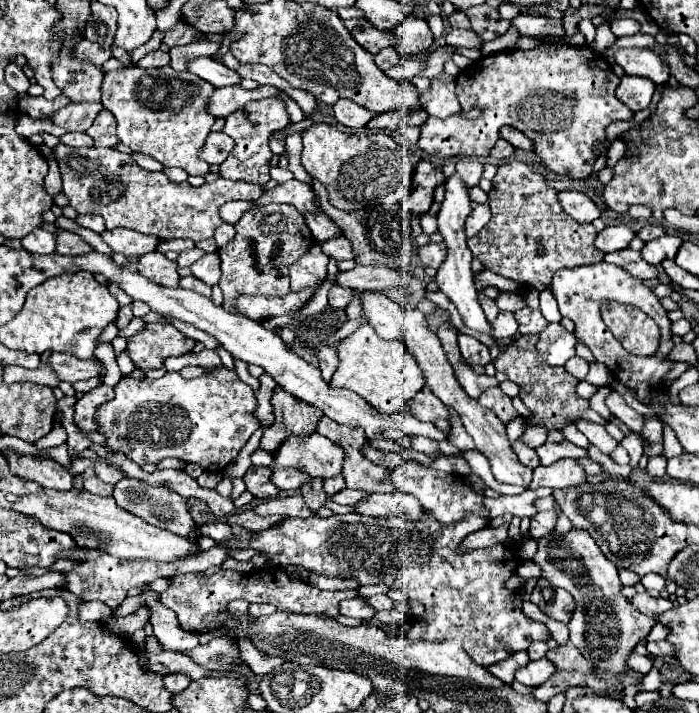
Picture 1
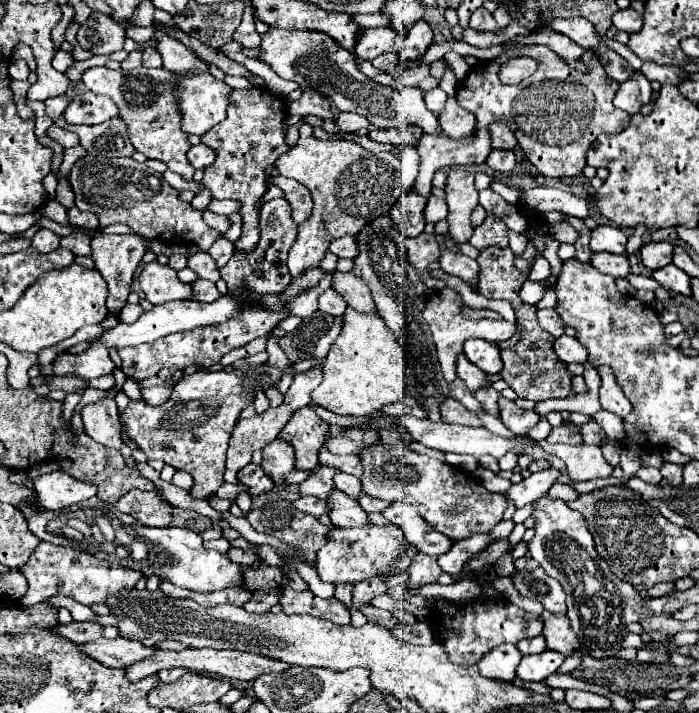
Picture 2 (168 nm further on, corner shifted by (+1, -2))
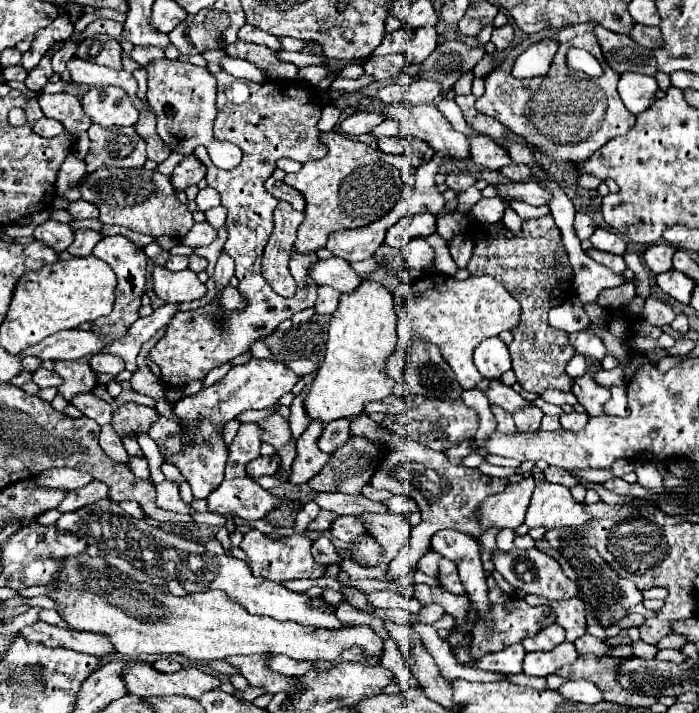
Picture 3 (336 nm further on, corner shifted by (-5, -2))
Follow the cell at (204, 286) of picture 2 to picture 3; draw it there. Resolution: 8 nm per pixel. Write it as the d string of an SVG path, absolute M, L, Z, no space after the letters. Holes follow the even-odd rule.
M226 285L220 293L222 295L220 295L218 301L220 301L222 307L226 307L226 309L242 309L244 307L244 301L242 301L242 297L240 297L240 293L238 293L236 287Z

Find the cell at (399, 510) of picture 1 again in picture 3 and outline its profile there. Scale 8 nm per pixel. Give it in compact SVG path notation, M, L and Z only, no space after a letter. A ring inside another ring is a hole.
M438 531L431 540L431 547L442 557L452 559L458 565L460 579L466 587L470 601L476 605L480 615L486 619L488 609L488 587L486 587L486 571L482 569L478 541L458 533L458 531Z

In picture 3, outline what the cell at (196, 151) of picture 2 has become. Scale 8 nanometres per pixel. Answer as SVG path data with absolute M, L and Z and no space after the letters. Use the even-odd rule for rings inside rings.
M192 153L190 157L186 157L172 173L172 185L174 189L186 189L188 185L198 183L200 179L204 179L206 175L206 167L204 163Z

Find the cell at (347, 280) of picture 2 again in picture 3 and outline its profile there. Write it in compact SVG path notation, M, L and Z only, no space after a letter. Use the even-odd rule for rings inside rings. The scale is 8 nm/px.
M332 257L328 261L318 261L312 269L310 275L318 285L328 285L338 289L340 293L352 293L360 287L362 277L350 267L348 261L340 257Z

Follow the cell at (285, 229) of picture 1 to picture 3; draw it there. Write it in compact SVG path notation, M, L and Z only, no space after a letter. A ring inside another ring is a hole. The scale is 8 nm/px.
M280 201L274 209L274 231L262 255L262 275L282 297L292 297L296 293L296 283L292 279L288 263L302 219L304 213L292 209L288 201Z

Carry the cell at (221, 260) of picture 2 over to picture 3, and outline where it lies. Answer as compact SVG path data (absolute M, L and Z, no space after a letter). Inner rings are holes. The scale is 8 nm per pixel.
M222 253L216 261L216 269L214 269L214 281L216 281L216 293L226 287L226 283L234 277L234 261L230 255Z

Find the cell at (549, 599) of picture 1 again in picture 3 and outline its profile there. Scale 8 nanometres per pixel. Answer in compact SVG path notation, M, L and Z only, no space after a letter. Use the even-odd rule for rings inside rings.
M534 547L528 549L528 551L524 551L524 549L512 549L512 551L508 551L508 553L494 551L492 561L494 561L494 565L496 565L496 571L498 571L510 585L514 585L514 587L518 587L518 589L522 589L522 591L526 591L526 593L530 593L530 595L546 597L546 599L550 599L550 601L568 601L568 599L572 599L572 597L578 595L576 583L564 575L560 563L558 563L554 557L542 553L542 551L534 549Z

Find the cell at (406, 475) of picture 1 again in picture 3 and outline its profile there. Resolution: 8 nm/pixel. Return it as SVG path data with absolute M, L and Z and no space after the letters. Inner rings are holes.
M366 413L352 419L350 429L352 429L352 435L366 437L368 441L374 441L376 445L378 443L384 445L382 457L378 461L378 467L376 467L372 479L370 479L370 485L374 489L386 489L392 495L394 495L394 487L402 487L402 495L410 495L420 507L422 523L412 529L410 543L402 547L398 557L392 559L386 569L386 577L390 581L404 577L410 569L416 567L418 559L430 549L430 539L434 533L438 533L442 529L456 529L460 533L474 537L474 539L480 539L482 533L488 531L478 521L478 509L486 497L500 493L508 485L506 479L486 477L478 469L452 465L444 451L432 451L424 443L414 443L414 441L410 441L390 429L384 429L382 425L374 423ZM394 449L398 455L396 461L394 461ZM416 455L420 455L420 457L416 457Z

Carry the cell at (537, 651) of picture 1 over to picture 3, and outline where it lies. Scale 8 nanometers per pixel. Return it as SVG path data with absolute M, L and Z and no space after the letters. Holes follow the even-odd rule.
M550 625L544 631L540 631L538 635L522 641L526 651L550 651L552 647L560 645L564 641L564 629L560 625Z

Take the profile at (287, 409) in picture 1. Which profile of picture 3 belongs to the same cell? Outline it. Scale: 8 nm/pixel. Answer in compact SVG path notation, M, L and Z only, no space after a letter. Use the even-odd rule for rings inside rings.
M312 419L308 429L296 439L296 459L292 463L292 473L290 473L290 483L306 483L314 475L322 471L322 465L330 459L328 453L320 451L318 447L318 437L322 435L322 421Z

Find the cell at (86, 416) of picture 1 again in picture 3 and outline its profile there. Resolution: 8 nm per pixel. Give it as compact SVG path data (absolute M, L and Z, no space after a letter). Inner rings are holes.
M108 423L108 425L102 427L102 431L100 431L100 447L102 447L102 449L106 451L106 455L112 457L114 461L122 461L122 463L128 461L128 453L126 453L126 449L124 449L124 445L122 445L120 435L114 431L112 423Z

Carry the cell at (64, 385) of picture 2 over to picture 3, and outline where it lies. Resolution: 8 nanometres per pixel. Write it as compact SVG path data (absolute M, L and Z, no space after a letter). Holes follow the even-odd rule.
M92 391L90 393L78 393L76 407L82 409L84 415L94 419L98 425L104 425L104 423L112 421L112 407L106 401L98 399Z

